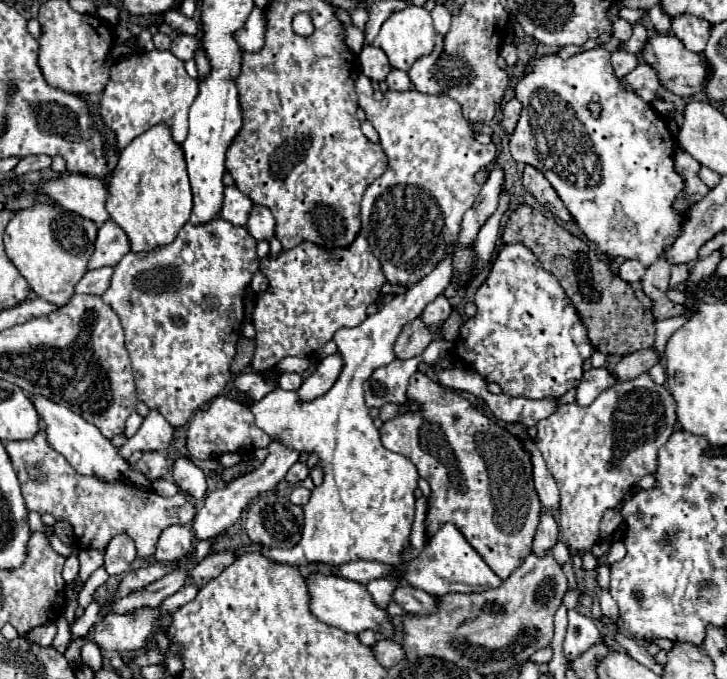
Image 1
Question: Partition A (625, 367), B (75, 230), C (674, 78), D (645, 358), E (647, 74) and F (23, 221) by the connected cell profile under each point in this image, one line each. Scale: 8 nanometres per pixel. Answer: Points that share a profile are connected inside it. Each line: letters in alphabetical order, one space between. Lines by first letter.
A D
B F
C
E

